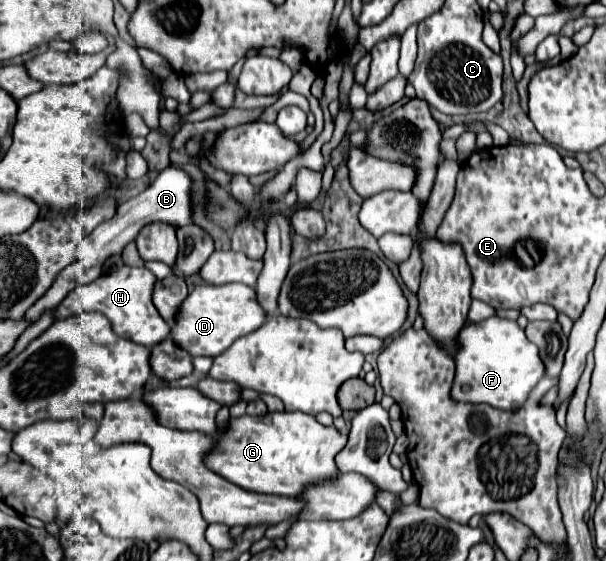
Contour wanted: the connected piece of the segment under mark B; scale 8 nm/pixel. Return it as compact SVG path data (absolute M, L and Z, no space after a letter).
M173 163L169 167L165 167L157 179L143 191L139 193L137 197L121 203L117 207L117 213L101 223L97 229L93 229L79 245L77 245L77 261L83 263L85 269L91 269L95 265L103 265L111 255L117 255L123 251L123 247L135 239L135 235L139 233L139 229L147 223L153 223L153 221L163 221L163 223L169 223L169 225L189 225L193 223L193 203L191 203L191 187L193 187L193 177L175 167Z

